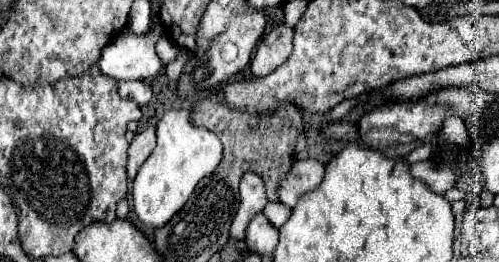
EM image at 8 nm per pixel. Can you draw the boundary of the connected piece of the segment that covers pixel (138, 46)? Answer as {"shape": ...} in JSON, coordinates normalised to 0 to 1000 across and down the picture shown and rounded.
{"shape":[[[311,73],[311,88],[315,95],[295,126],[238,134],[222,156],[194,233],[202,279],[230,309],[287,309],[315,294],[327,263],[327,233],[319,225],[311,172],[327,141],[327,103],[319,73]]]}

